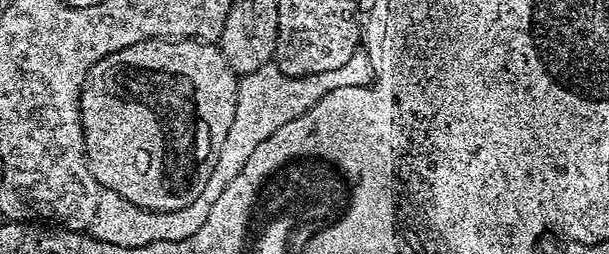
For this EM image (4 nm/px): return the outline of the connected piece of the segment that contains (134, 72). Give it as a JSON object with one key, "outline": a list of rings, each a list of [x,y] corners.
{"outline":[[[156,39],[133,43],[133,47],[113,51],[113,55],[105,55],[105,59],[93,63],[93,67],[89,67],[89,71],[83,77],[82,85],[79,86],[79,123],[83,128],[83,154],[87,157],[87,166],[96,186],[100,190],[108,189],[121,195],[121,199],[129,199],[129,203],[133,203],[139,209],[148,209],[154,213],[177,211],[181,207],[189,207],[189,203],[193,203],[193,199],[201,191],[199,172],[202,171],[203,164],[206,161],[208,164],[213,157],[211,140],[214,137],[215,140],[222,138],[223,134],[229,131],[229,123],[233,123],[238,86],[237,74],[228,68],[218,44],[198,39]]]}

